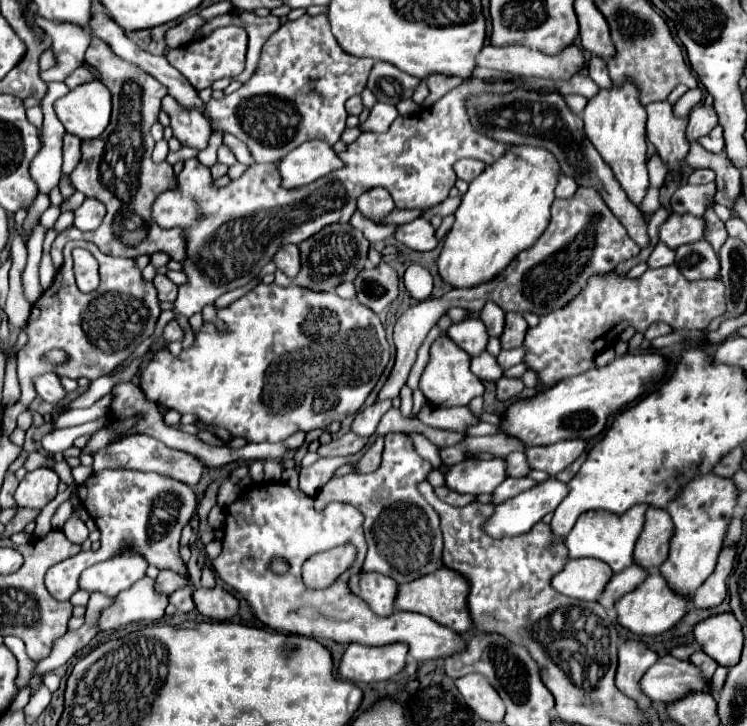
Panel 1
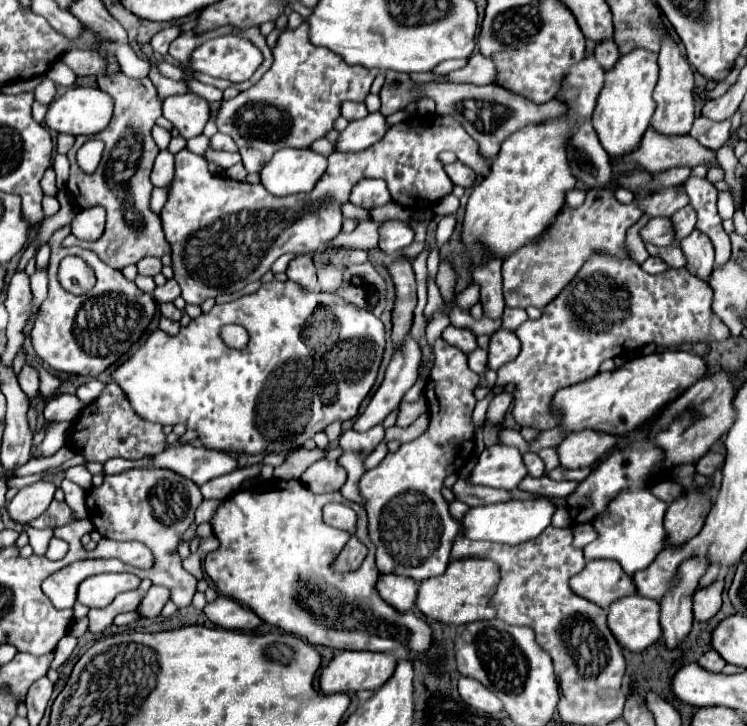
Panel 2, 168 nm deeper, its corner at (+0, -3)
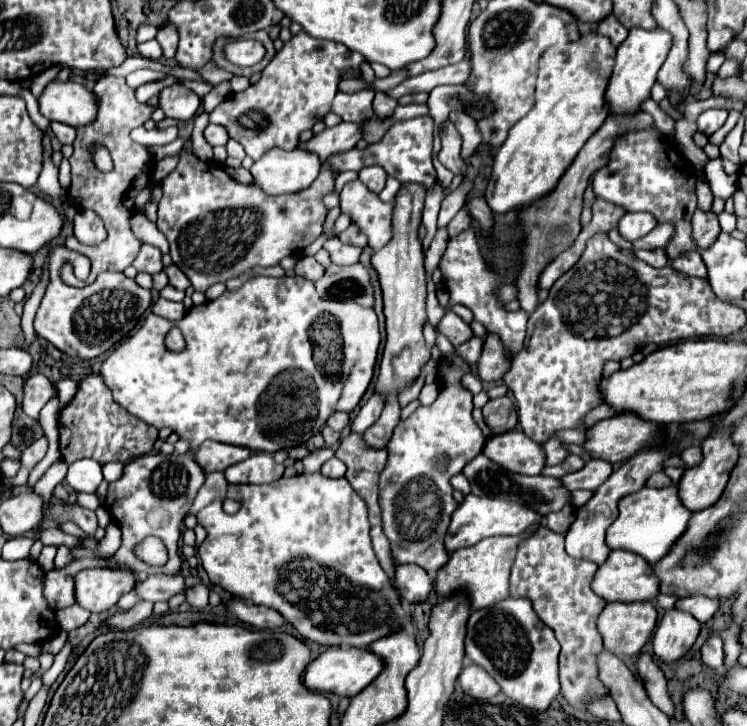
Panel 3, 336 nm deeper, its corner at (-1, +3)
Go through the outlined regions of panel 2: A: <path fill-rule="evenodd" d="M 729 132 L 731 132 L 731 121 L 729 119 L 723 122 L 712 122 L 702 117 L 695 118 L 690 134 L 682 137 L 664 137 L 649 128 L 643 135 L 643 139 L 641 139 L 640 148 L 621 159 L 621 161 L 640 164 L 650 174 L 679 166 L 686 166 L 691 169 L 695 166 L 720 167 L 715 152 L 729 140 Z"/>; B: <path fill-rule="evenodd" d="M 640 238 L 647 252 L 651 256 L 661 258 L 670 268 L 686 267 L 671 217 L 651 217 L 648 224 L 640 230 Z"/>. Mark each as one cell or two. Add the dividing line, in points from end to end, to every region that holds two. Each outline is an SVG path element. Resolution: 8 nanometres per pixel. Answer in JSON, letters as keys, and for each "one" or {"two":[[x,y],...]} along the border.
{"A":{"two":[[689,135],[700,144],[715,151]]},"B":{"two":[[644,243],[650,242],[666,247],[674,243],[676,244]]}}

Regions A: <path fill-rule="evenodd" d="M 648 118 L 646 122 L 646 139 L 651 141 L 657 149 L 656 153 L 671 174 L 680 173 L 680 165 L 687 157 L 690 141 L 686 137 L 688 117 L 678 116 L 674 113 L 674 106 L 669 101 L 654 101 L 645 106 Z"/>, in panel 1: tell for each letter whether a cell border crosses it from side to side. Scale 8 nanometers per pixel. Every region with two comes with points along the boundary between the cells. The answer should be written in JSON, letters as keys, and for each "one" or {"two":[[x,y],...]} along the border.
{"A":"one"}

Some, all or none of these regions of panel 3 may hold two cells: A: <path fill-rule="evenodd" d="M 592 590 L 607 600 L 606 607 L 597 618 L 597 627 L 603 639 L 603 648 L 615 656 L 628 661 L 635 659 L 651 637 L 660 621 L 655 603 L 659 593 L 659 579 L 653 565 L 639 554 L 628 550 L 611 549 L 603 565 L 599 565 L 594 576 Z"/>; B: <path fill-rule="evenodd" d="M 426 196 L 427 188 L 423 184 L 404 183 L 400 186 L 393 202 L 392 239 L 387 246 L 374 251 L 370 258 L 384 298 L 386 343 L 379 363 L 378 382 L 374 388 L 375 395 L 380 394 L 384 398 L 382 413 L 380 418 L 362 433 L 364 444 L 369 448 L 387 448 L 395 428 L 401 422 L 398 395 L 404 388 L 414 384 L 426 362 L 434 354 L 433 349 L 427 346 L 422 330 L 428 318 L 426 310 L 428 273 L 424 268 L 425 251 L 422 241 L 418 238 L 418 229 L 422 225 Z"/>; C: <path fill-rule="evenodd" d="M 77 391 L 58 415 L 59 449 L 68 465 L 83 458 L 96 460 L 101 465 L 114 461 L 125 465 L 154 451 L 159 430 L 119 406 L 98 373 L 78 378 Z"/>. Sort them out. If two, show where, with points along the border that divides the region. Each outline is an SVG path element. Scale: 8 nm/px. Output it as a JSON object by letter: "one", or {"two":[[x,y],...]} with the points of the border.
{"A":{"two":[[654,601],[609,601],[607,603]]},"B":"one","C":"one"}

